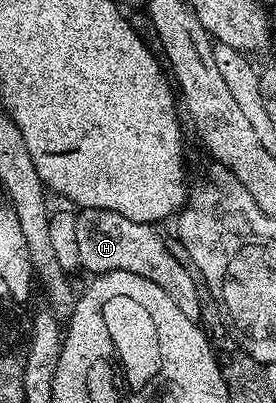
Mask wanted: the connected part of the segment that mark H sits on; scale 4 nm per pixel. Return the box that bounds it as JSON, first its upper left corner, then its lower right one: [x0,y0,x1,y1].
[76,209,200,321]

